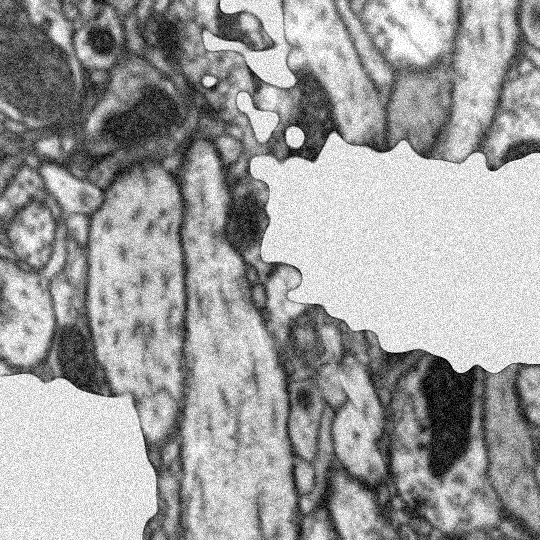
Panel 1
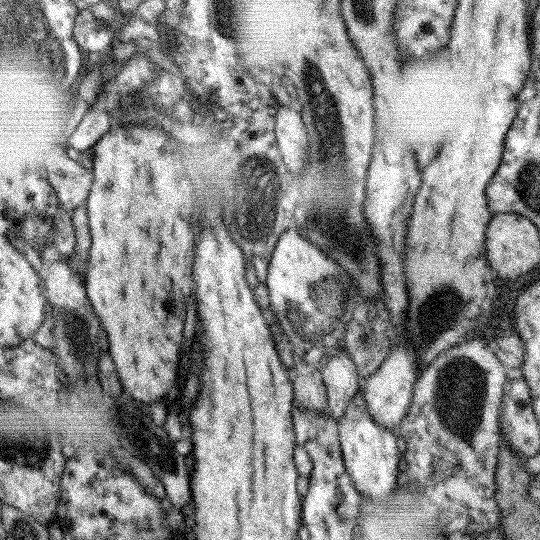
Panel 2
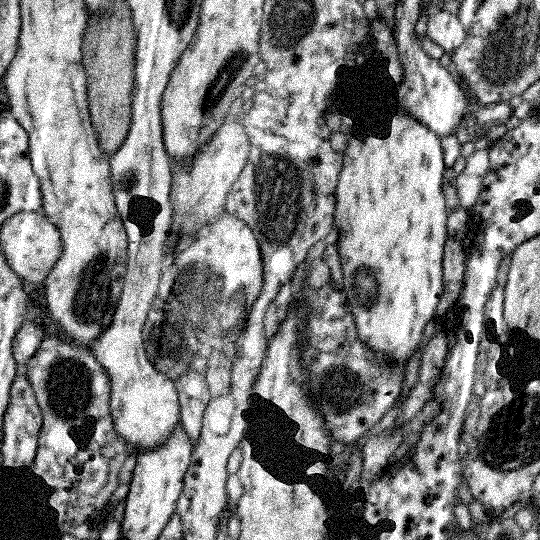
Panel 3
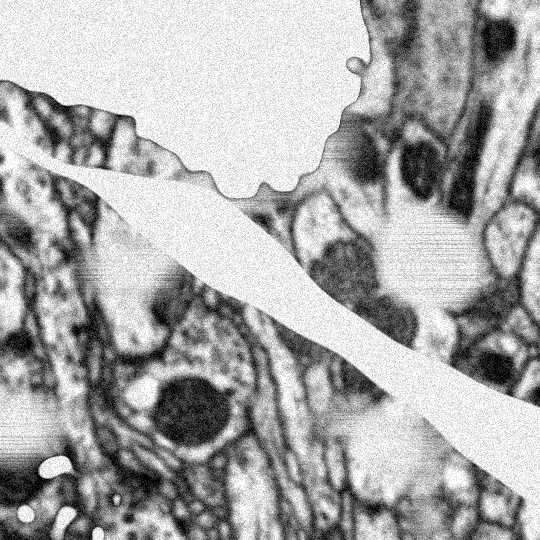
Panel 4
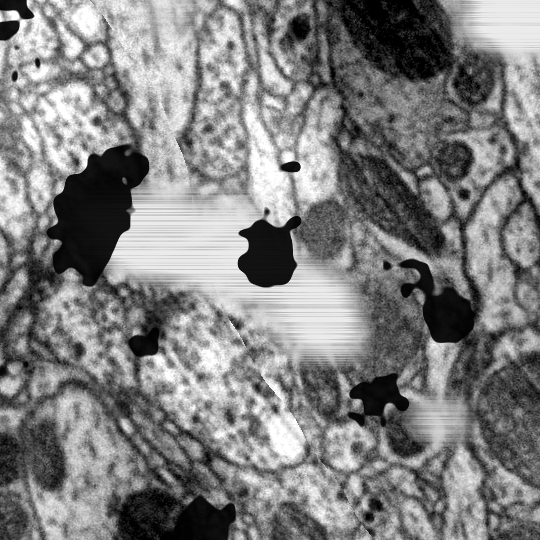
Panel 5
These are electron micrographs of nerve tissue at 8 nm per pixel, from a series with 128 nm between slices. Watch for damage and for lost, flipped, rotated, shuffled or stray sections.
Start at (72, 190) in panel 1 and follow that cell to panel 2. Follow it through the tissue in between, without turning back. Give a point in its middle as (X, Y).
(72, 181)

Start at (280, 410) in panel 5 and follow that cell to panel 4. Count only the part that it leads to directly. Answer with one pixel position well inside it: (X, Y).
(192, 401)

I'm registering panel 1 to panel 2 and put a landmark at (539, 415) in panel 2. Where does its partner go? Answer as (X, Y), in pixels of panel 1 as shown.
(534, 399)

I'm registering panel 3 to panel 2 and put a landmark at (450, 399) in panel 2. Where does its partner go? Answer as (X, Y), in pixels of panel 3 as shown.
(89, 399)

